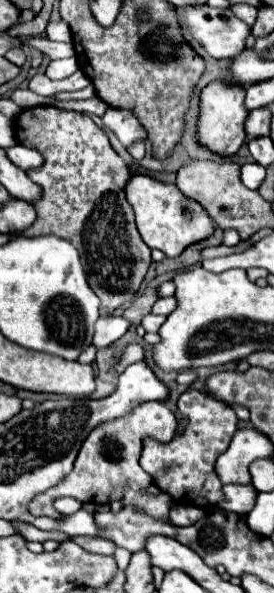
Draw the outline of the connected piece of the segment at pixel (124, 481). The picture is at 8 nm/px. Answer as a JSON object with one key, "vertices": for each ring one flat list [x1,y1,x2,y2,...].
{"vertices":[[143,402,143,406,139,406,131,416,99,424,97,428,91,430,87,440,83,442,73,472,57,488,50,488,47,492,35,496,29,504,29,512,35,516,59,516,53,506,54,501,63,496,71,496,79,502,91,502,91,504,119,502,125,508,135,506,141,512,147,512,149,516,171,524,169,510,173,506,173,500,167,494,161,494,157,498,147,492,147,488,151,486,151,476,139,466,139,456,141,456,141,440,145,436,169,442,175,430,177,430,177,418,161,402]]}

